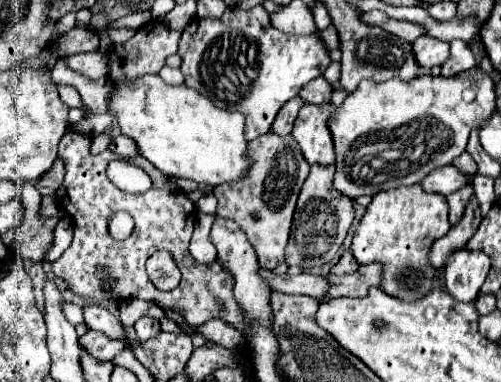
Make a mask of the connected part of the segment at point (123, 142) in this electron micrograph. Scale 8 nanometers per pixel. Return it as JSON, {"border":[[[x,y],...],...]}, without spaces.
{"border":[[[121,135],[109,143],[109,151],[113,151],[123,159],[129,159],[129,157],[135,157],[135,143],[131,143],[131,139]]]}

